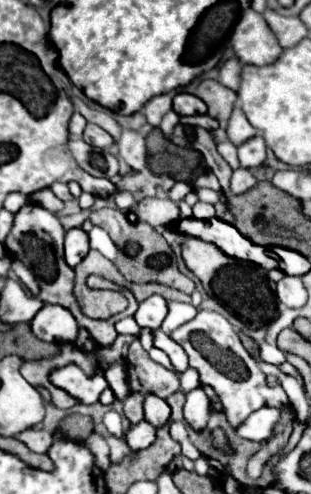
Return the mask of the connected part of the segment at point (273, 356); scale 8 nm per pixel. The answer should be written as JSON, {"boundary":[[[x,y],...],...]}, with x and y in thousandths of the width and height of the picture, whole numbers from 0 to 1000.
{"boundary":[[[842,694],[836,698],[836,727],[862,731],[862,735],[881,735],[881,739],[900,739],[900,735],[920,731],[920,719],[913,719],[913,711],[894,698]]]}

